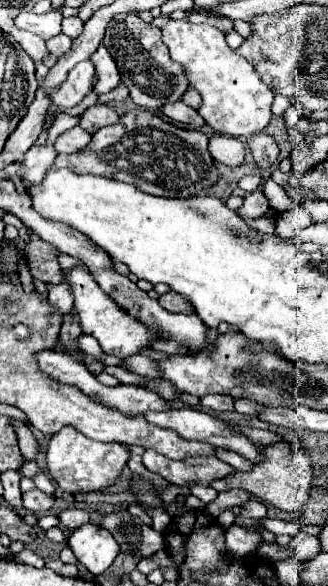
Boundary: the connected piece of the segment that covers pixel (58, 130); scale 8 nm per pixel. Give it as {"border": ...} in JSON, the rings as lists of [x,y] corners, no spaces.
{"border":[[[56,112],[54,114],[54,122],[48,131],[48,140],[46,140],[46,144],[54,144],[60,134],[79,124],[79,117],[72,117],[61,112]]]}

